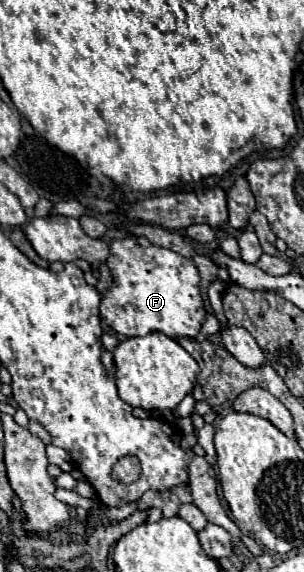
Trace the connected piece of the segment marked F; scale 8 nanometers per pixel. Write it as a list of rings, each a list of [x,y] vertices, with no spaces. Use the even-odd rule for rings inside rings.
[[[125,238],[125,240],[115,240],[111,242],[111,254],[107,258],[107,266],[111,270],[113,282],[107,292],[101,294],[101,318],[117,332],[123,336],[145,336],[149,332],[163,332],[173,340],[179,338],[197,338],[201,324],[205,322],[205,308],[203,300],[199,294],[199,274],[193,262],[173,250],[159,248],[159,246],[139,246],[137,238]]]

